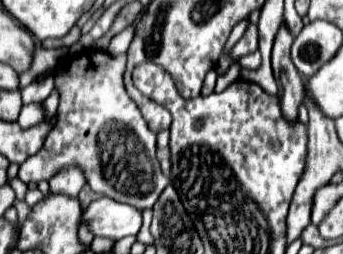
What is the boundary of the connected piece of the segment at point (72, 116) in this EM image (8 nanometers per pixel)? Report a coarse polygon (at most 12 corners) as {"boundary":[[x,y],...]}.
{"boundary":[[126,53],[54,73],[56,123],[24,183],[80,167],[98,195],[152,207],[170,179],[122,81]]}

